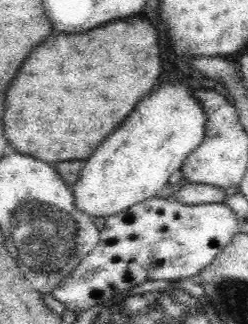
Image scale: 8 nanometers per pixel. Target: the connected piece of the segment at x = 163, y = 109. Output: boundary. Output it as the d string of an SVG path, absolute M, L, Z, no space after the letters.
M187 82L165 83L157 85L155 91L137 103L125 123L82 163L83 171L71 191L73 202L81 212L92 218L107 219L155 196L165 187L169 177L205 137L205 112L193 91Z

